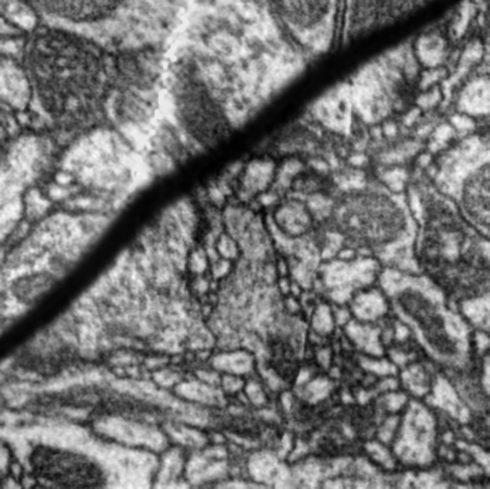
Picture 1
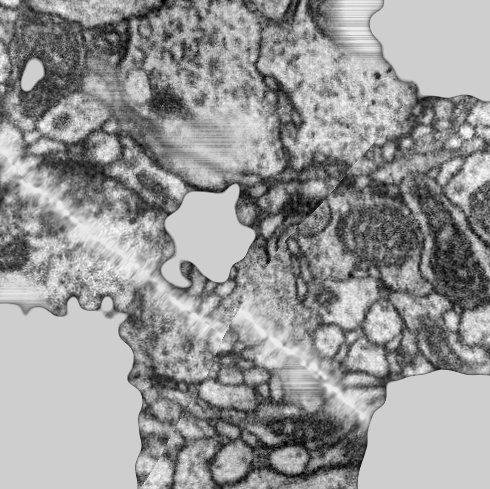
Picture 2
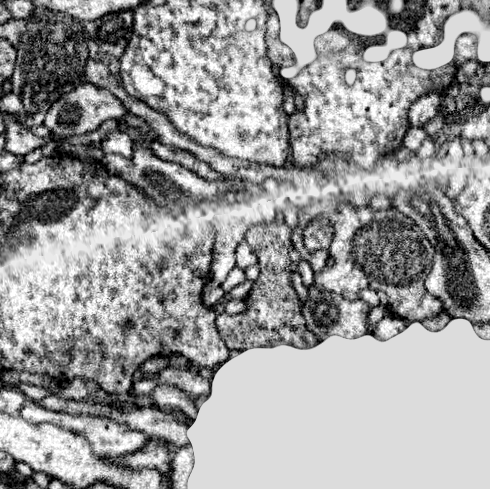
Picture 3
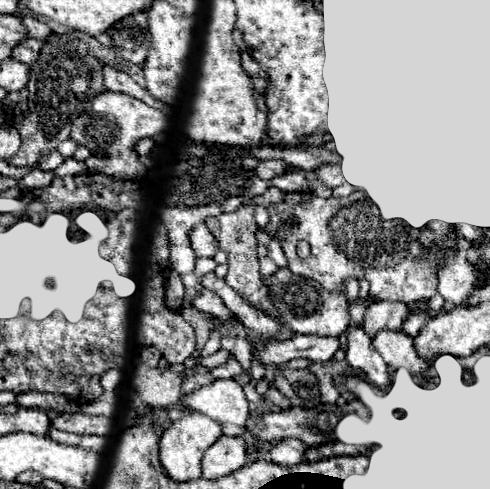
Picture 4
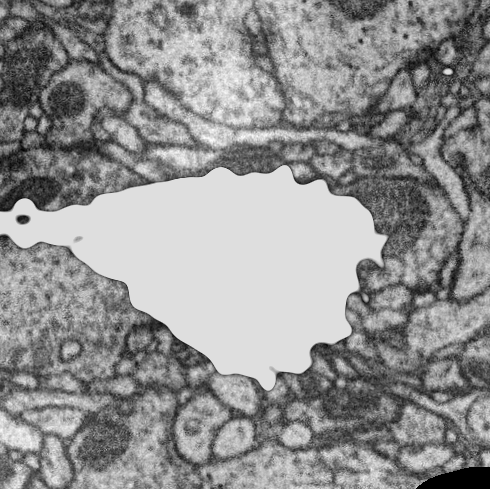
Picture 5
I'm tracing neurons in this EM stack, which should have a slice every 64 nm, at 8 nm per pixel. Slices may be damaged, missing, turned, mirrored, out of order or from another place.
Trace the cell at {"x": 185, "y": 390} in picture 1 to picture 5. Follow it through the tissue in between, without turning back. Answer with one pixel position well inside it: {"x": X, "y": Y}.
{"x": 232, "y": 383}

